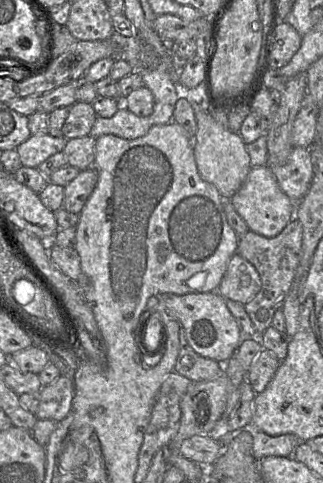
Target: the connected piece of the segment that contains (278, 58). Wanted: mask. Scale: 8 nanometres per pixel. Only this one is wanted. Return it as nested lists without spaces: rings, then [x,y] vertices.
[[[281,21],[276,27],[271,49],[269,62],[272,69],[280,69],[286,66],[297,53],[302,43],[302,36],[297,30]]]

